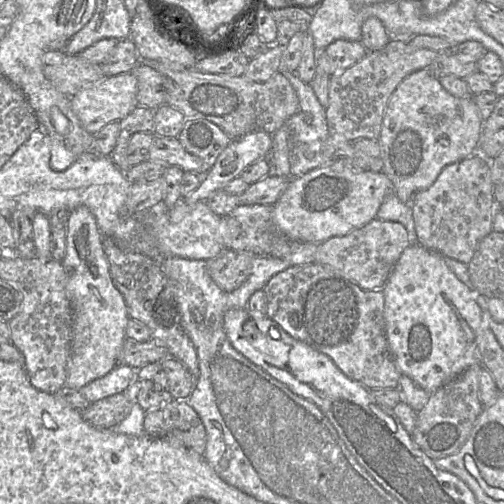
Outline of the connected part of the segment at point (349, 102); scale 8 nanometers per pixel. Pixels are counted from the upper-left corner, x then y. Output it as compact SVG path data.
M392 39L384 48L369 51L365 57L329 82L329 103L326 119L330 135L338 134L347 140L370 138L378 140L388 100L397 86L411 73L428 69L439 78L454 75L466 79L478 70L475 61L463 62L457 53L444 54L431 49L411 46L406 40Z

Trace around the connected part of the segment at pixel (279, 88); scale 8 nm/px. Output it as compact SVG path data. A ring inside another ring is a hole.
M142 59L139 64L147 65L164 78L166 104L181 111L186 118L205 119L220 127L231 139L240 138L255 130L262 130L274 134L286 121L298 112L299 99L295 89L282 72L276 72L269 80L263 83L254 82L244 76L227 74L202 73L194 68L184 71L172 71L157 61Z

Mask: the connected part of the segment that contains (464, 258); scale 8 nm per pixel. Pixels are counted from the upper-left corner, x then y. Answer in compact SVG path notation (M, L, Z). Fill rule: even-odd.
M476 152L458 162L447 165L431 187L418 192L412 199L415 231L418 243L428 249L438 251L444 257L469 264L481 240L493 231L493 217L501 206L494 197L494 183L491 178L491 163Z

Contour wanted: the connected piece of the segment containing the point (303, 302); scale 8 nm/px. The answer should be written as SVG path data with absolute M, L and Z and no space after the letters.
M317 263L290 266L272 276L262 290L267 302L266 315L291 337L330 357L347 377L367 389L398 389L402 372L386 337L382 290L363 290L333 268Z

